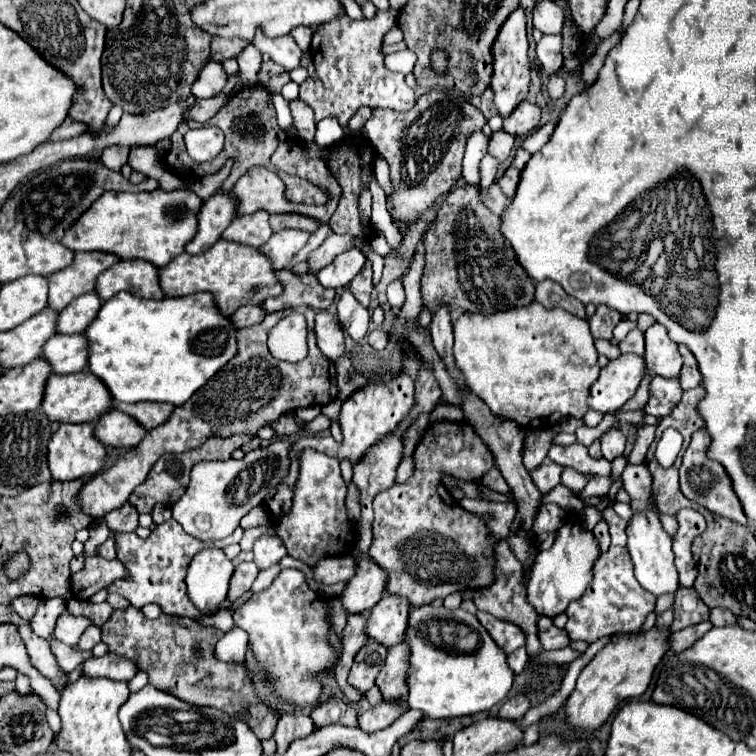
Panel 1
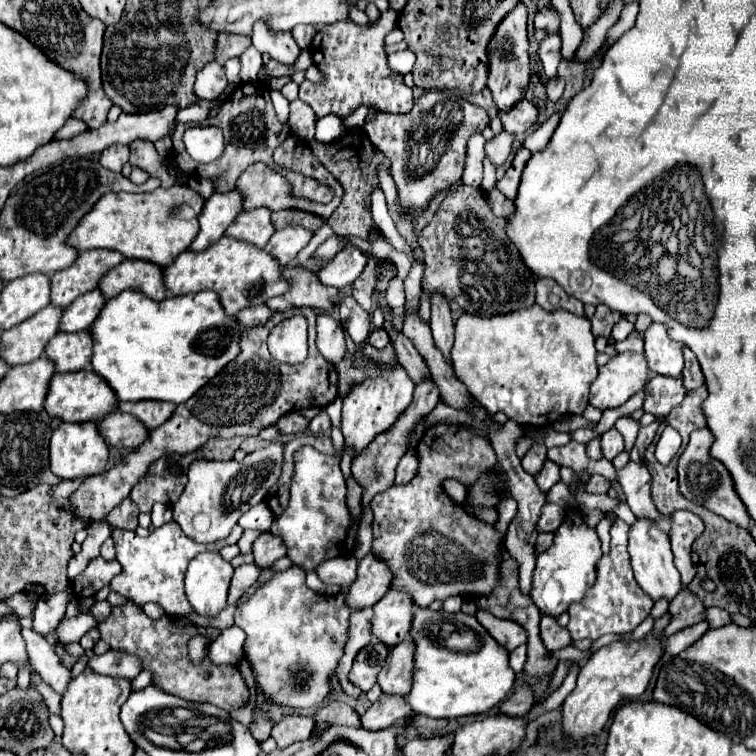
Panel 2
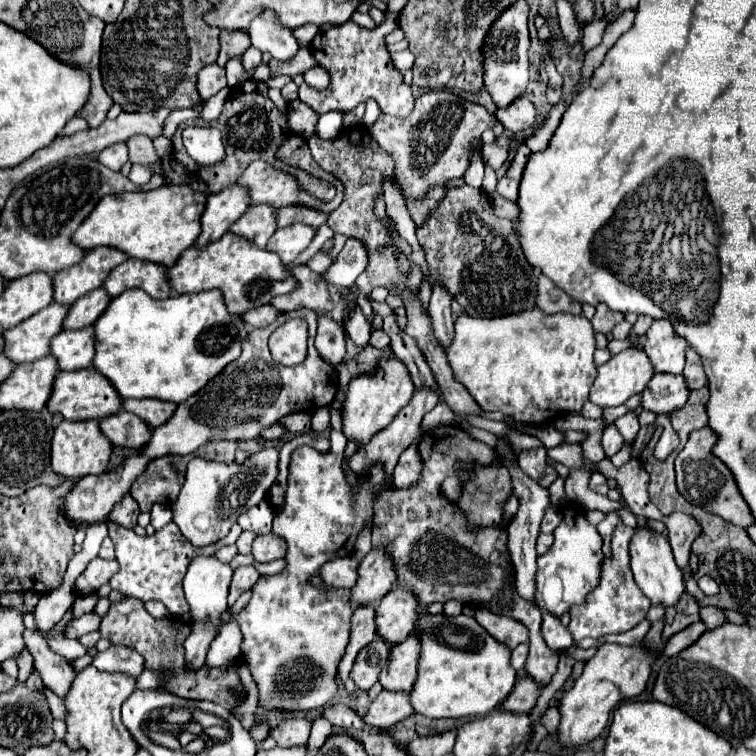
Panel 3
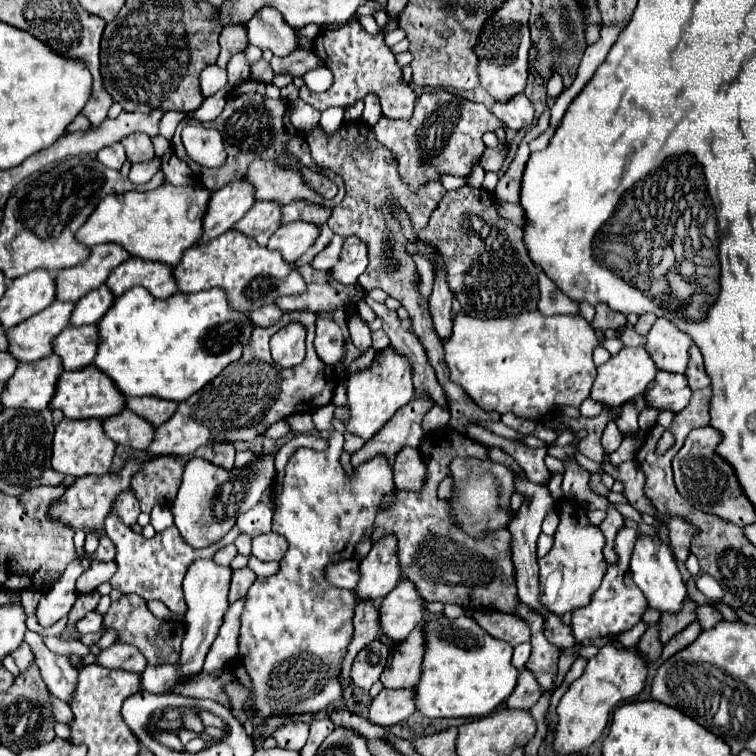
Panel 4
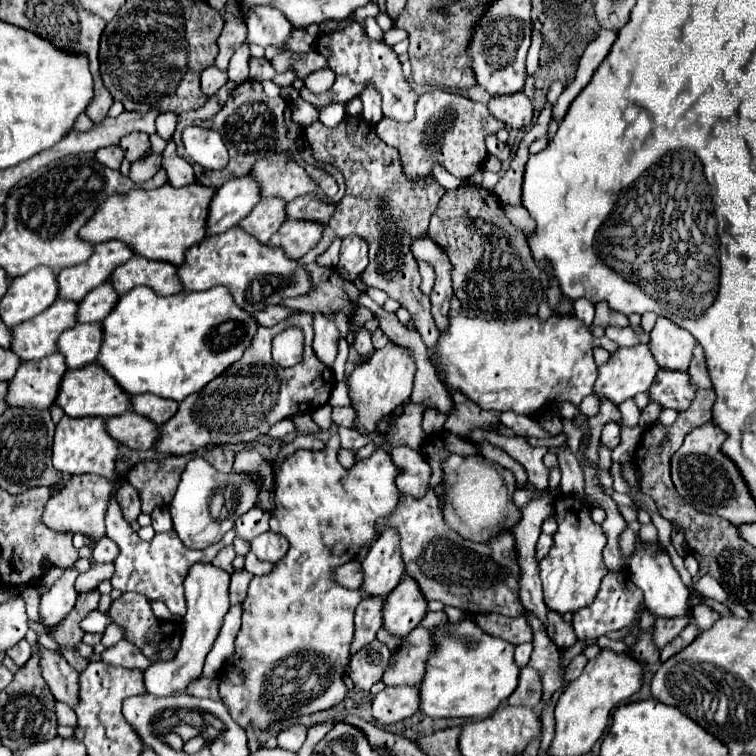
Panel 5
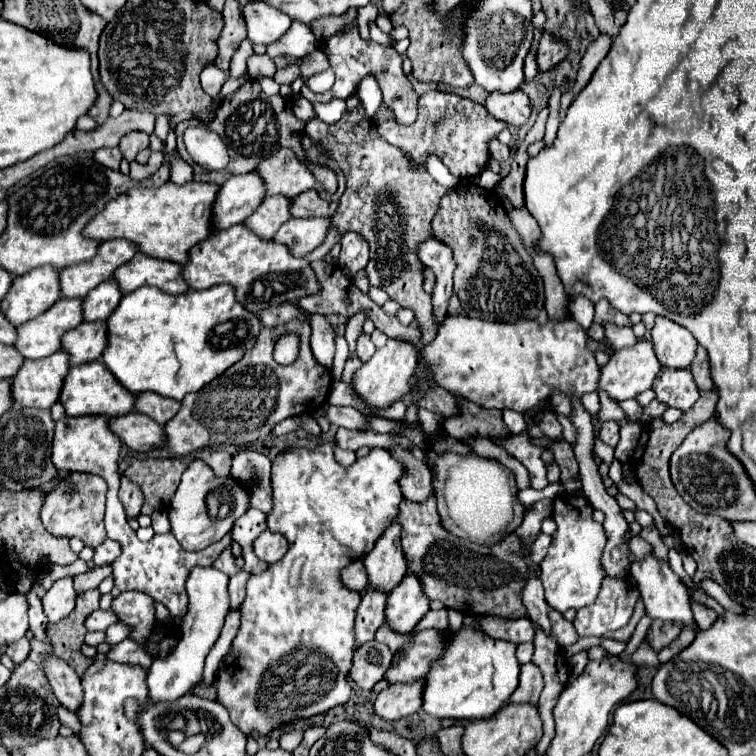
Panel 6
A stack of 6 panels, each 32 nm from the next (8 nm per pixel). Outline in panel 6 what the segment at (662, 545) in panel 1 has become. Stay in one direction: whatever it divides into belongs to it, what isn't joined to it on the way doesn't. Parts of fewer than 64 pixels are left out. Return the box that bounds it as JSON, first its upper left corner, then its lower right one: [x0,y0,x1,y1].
[630,554,694,626]

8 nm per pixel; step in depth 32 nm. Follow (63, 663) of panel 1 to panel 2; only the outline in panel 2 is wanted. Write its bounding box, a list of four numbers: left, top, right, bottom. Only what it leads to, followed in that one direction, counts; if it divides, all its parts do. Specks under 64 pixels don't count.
[54,644,79,670]

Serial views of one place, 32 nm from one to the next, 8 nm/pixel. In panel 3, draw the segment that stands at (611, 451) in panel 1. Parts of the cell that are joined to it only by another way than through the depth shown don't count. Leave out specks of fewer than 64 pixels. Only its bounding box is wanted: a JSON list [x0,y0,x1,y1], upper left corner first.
[602,426,624,458]

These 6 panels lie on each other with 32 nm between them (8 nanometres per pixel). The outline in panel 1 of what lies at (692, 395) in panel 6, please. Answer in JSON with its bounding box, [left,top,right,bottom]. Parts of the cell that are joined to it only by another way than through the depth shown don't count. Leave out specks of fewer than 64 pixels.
[646,376,682,420]

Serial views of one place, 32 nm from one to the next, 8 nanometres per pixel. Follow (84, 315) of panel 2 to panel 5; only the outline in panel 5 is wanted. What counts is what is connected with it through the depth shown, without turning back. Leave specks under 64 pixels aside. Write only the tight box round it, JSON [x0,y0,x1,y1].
[76,282,118,324]

